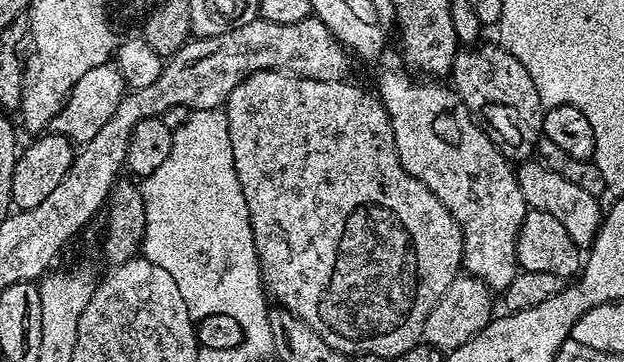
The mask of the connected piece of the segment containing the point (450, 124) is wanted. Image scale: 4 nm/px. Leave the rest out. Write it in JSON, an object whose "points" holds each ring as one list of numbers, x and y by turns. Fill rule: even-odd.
{"points":[[402,72,385,74,379,81,379,89,377,88,378,96,386,107,387,114,391,116,393,139,401,167,405,167,413,179,425,183,425,187,429,187,429,191,433,191,433,195,445,203,453,219,457,219,463,232,462,268,470,276,484,281,492,291,507,289,509,283,513,283,513,279,521,272,517,259,517,235,529,208,525,203,525,195,521,195,516,170,512,162,491,142,475,116,465,107,463,98,450,84,439,79,414,81,410,72]]}

